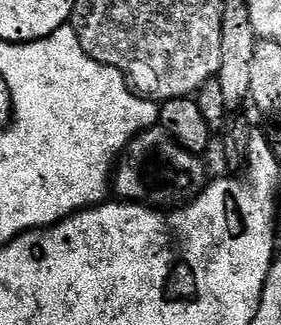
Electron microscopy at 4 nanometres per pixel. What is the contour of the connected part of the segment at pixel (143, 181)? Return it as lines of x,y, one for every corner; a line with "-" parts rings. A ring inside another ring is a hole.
155,125
148,131
141,131
122,152
112,172
113,194
119,200
155,209
185,207
207,185
208,176
202,162
199,156
180,146
161,126

